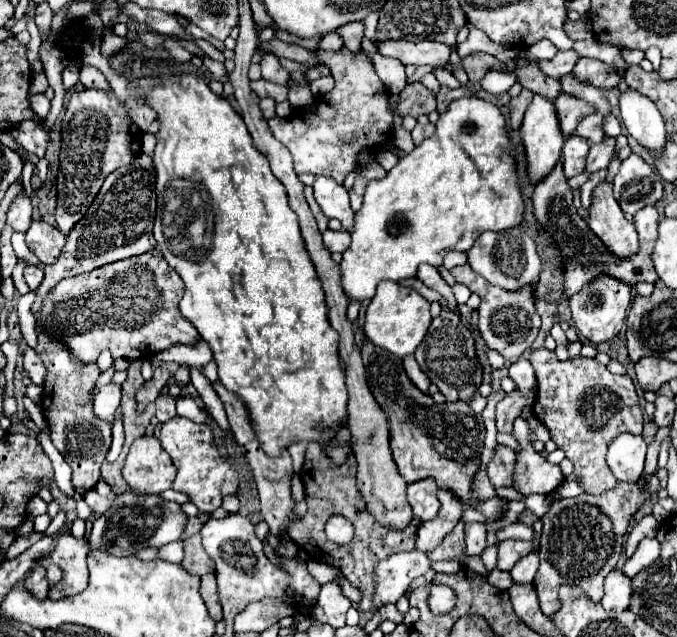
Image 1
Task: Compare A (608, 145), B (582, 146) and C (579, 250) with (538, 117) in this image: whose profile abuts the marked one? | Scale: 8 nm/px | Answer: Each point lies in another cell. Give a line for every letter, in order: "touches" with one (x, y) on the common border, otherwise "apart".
A: apart
B: touches (561, 148)
C: touches (549, 172)

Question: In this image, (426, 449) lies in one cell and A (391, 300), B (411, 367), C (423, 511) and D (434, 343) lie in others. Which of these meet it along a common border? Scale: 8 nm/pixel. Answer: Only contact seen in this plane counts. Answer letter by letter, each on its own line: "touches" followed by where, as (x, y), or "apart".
A: touches (383, 348)
B: touches (410, 379)
C: touches (423, 479)
D: touches (457, 400)

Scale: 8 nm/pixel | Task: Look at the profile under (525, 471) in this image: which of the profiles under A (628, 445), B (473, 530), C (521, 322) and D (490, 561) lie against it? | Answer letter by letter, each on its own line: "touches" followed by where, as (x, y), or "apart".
A: apart
B: apart
C: apart
D: apart

